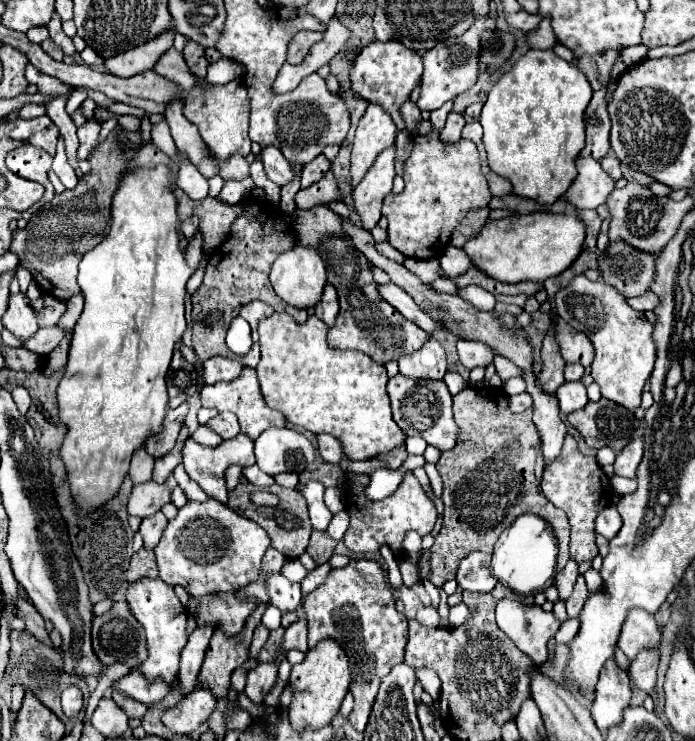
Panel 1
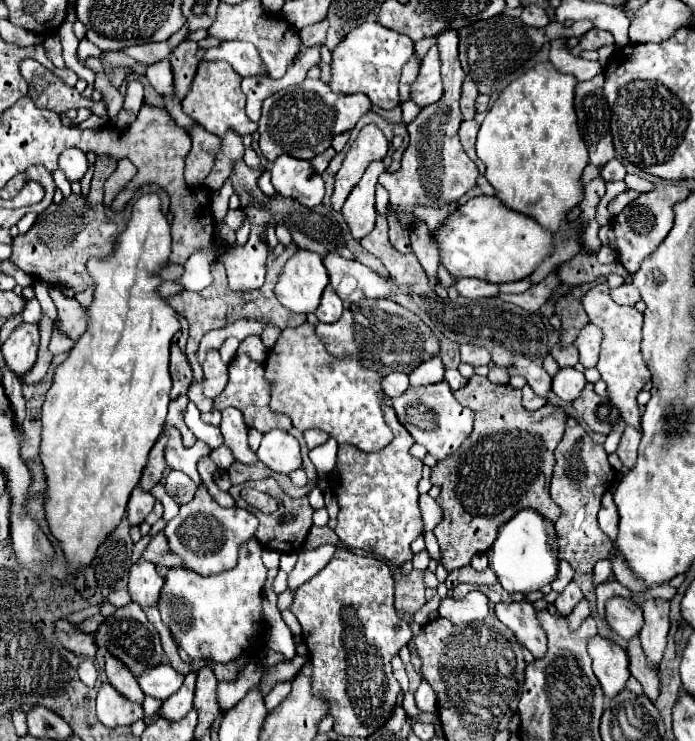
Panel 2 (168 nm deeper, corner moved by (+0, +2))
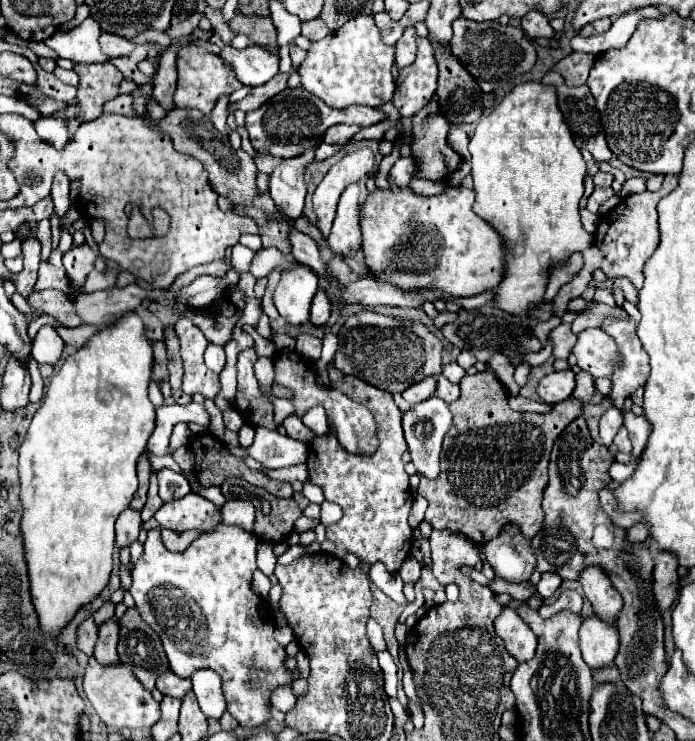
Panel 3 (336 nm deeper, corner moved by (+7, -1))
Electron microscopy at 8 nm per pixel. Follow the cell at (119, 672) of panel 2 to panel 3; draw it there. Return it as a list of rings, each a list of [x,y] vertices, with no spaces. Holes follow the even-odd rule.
[[[109,619],[107,623],[99,625],[99,639],[95,645],[95,659],[105,665],[105,667],[113,667],[119,665],[119,657],[117,657],[117,635],[119,633],[119,625],[117,619]]]

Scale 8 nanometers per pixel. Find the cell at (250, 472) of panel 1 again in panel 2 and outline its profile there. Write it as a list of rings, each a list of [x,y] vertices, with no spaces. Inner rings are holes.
[[[224,408],[222,410],[220,430],[222,436],[224,436],[224,444],[232,448],[236,460],[240,460],[244,464],[254,464],[258,460],[258,456],[250,450],[250,446],[246,442],[248,426],[244,424],[244,418],[242,418],[240,410],[236,410],[236,408]]]

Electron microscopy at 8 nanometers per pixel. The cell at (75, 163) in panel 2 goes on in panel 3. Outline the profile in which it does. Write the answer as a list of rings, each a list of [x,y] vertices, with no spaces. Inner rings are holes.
[[[57,171],[55,177],[53,177],[51,197],[53,197],[53,203],[55,203],[55,211],[61,217],[71,207],[71,199],[69,199],[69,177],[63,171]]]

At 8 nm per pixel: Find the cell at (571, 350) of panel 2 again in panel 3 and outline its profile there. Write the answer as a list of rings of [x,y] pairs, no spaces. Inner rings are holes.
[[[561,323],[551,331],[551,343],[553,343],[553,357],[555,359],[567,359],[571,355],[571,349],[577,341],[577,335],[571,333],[569,323]]]

